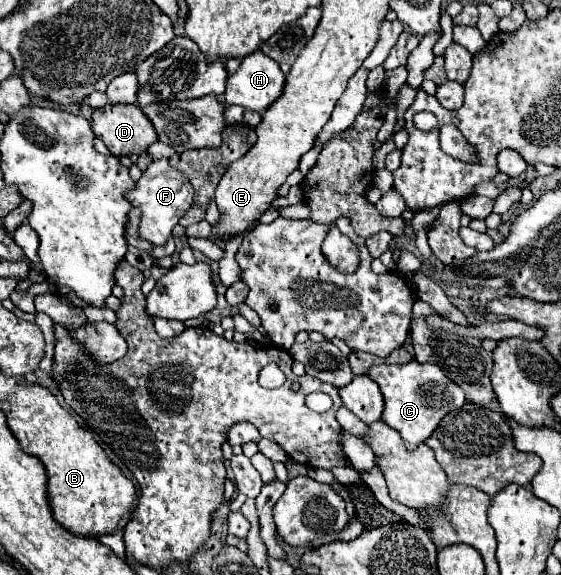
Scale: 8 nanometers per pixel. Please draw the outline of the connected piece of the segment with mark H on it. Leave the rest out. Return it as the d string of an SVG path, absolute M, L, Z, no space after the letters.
M260 50L242 58L236 74L228 76L224 102L238 104L246 110L264 112L274 100L278 100L284 88L284 72Z

